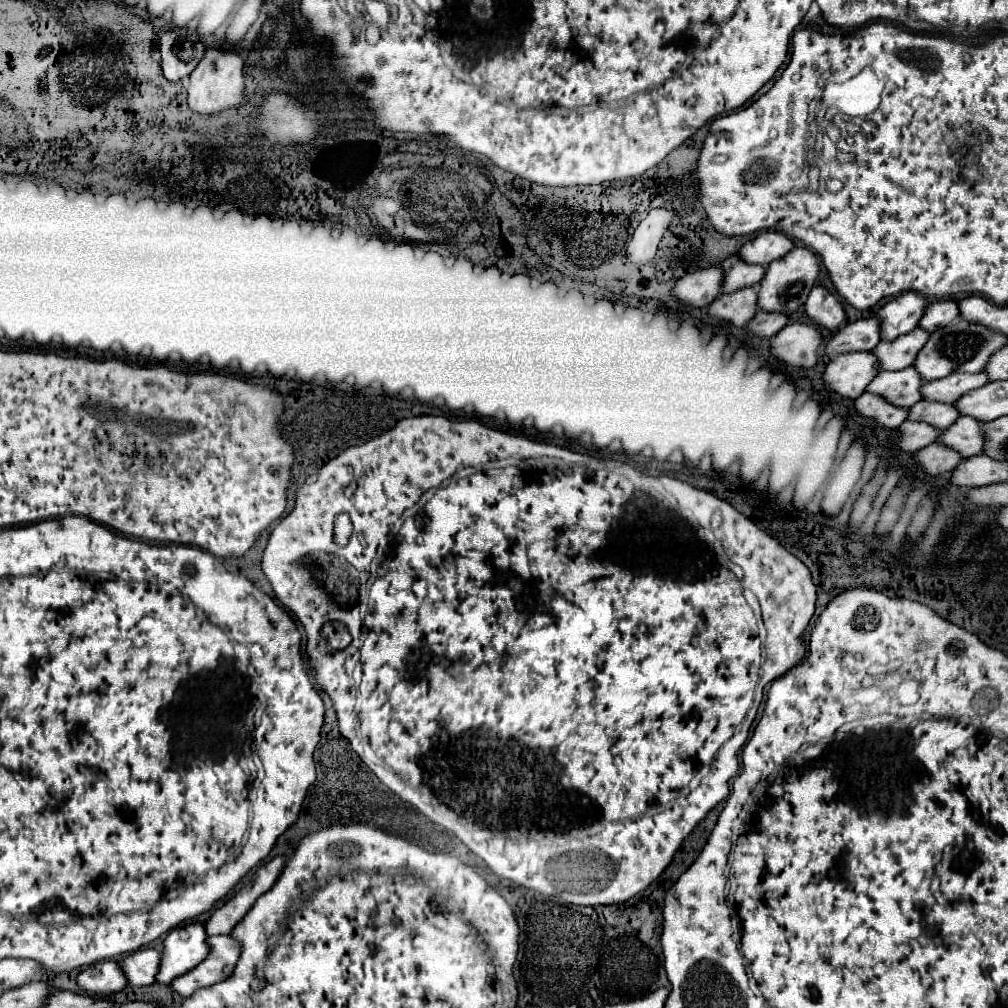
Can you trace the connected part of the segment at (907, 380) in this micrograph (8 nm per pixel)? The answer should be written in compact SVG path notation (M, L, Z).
M907 367L901 371L881 371L877 379L869 385L871 393L879 393L887 401L893 401L903 407L911 407L921 401L921 387L925 381L917 373L915 367Z

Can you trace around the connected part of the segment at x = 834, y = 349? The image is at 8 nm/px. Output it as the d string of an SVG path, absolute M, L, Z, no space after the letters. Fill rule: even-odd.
M869 317L859 319L855 323L847 323L839 329L837 335L831 337L831 341L825 347L825 353L829 357L851 353L851 351L873 351L877 343L881 341L881 319Z

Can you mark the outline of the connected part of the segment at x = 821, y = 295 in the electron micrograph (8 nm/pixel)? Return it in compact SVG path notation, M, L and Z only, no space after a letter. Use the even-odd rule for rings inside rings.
M815 285L805 303L805 311L815 325L825 329L837 329L845 321L845 309L837 295L833 295L827 287Z

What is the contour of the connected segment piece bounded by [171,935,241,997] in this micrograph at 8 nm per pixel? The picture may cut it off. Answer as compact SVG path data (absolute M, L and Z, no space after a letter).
M215 935L209 937L209 945L211 953L207 959L171 983L173 991L177 991L181 997L191 997L197 989L221 983L233 973L241 955L241 943L231 935Z

